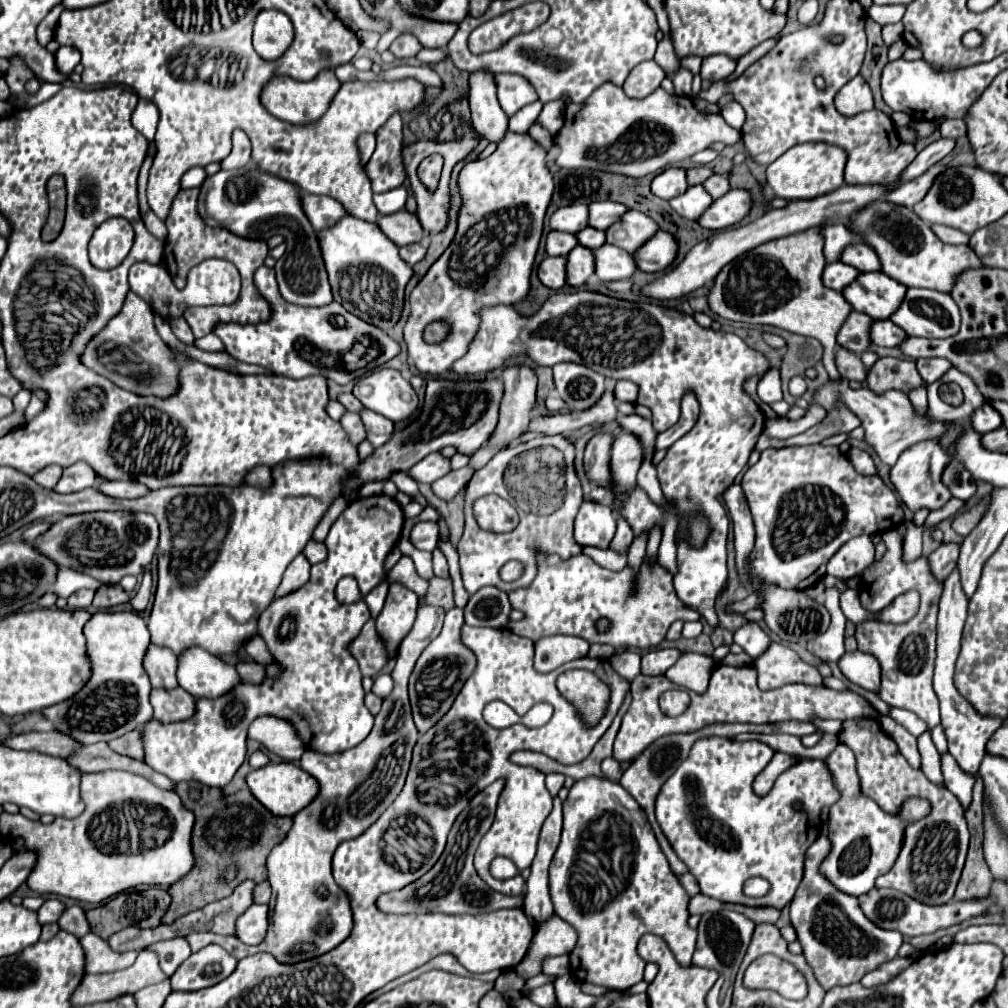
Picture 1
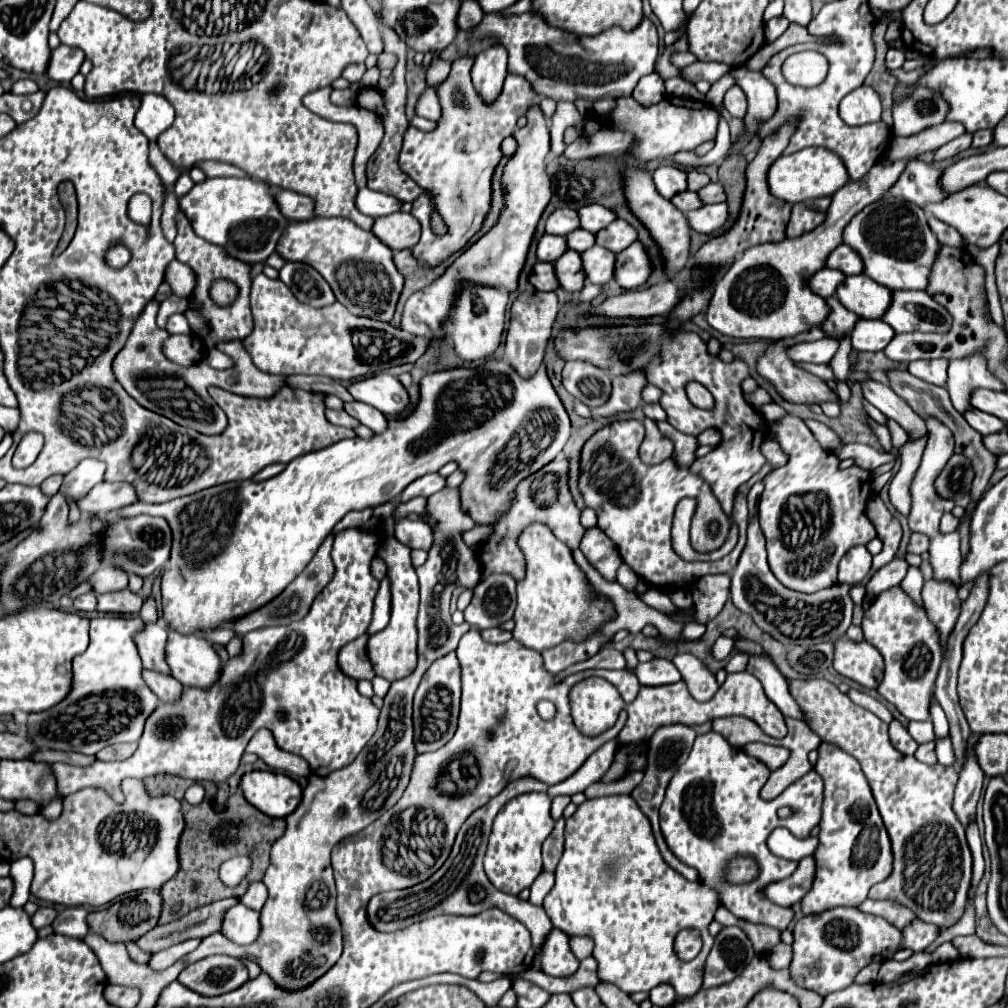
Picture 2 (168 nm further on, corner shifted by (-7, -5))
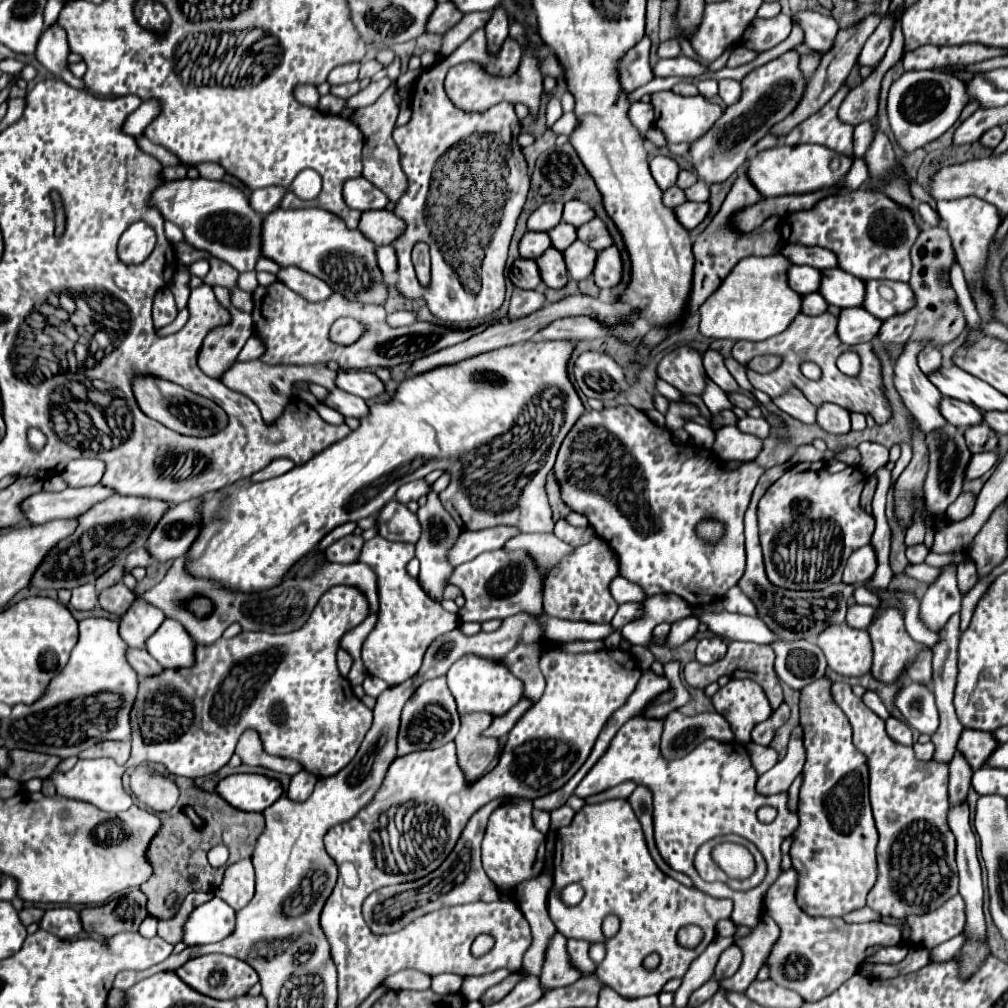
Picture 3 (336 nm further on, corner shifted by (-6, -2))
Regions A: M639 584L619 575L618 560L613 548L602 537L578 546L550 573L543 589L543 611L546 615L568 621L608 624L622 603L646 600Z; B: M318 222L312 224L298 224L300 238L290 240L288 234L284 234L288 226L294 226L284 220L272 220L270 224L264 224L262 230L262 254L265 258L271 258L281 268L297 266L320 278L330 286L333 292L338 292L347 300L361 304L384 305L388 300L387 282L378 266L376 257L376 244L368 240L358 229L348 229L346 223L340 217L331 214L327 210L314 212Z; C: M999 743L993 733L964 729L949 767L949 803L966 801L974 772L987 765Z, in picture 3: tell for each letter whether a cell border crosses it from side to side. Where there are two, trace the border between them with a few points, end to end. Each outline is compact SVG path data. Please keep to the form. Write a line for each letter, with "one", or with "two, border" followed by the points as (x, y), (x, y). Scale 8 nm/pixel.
A: two, border (619, 575), (609, 583), (610, 595), (618, 605)
B: one
C: two, border (956, 751), (961, 753), (974, 771)

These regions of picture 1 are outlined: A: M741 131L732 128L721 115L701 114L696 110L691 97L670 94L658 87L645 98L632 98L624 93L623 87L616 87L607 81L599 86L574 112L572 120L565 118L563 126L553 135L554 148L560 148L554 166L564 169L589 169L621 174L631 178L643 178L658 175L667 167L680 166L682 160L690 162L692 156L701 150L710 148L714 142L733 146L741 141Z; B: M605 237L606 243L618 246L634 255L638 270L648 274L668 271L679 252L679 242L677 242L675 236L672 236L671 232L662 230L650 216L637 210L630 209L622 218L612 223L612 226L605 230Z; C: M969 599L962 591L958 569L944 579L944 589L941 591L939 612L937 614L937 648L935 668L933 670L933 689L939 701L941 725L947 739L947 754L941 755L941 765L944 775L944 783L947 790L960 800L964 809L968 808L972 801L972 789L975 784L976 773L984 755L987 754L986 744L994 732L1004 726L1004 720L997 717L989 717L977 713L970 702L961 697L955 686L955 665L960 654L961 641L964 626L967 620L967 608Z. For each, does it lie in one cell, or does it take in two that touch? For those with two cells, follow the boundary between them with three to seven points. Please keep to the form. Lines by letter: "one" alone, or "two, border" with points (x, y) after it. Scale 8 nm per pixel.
A: one
B: two, border (660, 228), (636, 251), (635, 255)
C: two, border (948, 753), (965, 772), (972, 775)

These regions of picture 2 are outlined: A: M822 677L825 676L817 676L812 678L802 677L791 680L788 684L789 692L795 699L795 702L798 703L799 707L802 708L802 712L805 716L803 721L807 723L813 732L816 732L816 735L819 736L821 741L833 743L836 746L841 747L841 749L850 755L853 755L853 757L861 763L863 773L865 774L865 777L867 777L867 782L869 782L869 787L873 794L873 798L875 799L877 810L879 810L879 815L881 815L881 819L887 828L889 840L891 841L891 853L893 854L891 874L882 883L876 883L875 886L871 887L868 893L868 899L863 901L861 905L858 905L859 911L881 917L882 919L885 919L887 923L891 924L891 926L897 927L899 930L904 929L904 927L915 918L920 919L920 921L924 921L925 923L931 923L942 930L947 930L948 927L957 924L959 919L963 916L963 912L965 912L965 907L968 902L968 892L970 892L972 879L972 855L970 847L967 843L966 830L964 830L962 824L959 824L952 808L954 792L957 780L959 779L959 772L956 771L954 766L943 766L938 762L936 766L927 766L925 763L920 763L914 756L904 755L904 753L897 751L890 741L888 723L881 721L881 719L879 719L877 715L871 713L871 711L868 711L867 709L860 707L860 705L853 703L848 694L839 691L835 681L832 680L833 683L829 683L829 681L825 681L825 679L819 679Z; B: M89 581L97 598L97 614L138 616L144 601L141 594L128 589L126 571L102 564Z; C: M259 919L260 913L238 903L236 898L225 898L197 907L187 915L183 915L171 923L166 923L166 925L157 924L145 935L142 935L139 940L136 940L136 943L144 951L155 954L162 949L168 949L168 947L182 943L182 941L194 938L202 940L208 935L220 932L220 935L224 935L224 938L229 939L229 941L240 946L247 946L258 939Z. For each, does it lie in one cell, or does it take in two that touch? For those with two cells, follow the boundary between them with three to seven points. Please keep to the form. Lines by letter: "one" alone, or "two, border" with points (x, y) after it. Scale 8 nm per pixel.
A: two, border (868, 898), (894, 900), (909, 908), (916, 917)
B: two, border (127, 588), (111, 591), (96, 594)
C: two, border (238, 903), (232, 905), (223, 914), (219, 927), (220, 931)

